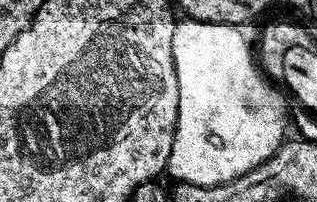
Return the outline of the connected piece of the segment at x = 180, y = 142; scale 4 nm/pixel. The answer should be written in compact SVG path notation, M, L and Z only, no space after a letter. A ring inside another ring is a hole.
M177 21L174 28L172 56L174 58L174 72L178 78L178 118L176 120L176 135L174 136L174 144L172 145L167 168L167 173L169 175L173 174L173 179L189 182L190 184L202 184L203 186L217 186L223 182L233 182L238 176L258 168L267 158L274 156L277 148L286 141L284 129L288 126L288 106L284 103L285 95L275 85L272 87L264 83L263 76L265 77L265 75L261 73L258 66L258 71L256 71L256 66L252 63L252 54L248 51L248 42L244 39L244 32L241 27L222 24L221 22Z

